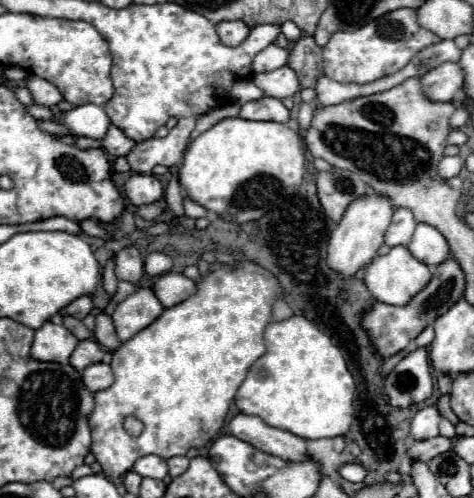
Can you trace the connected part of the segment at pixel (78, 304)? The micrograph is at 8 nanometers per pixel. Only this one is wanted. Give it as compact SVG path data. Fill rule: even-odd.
M79 296L79 298L75 298L71 304L65 306L65 314L71 314L71 316L83 320L83 318L91 312L91 308L93 308L91 298L89 298L89 296Z

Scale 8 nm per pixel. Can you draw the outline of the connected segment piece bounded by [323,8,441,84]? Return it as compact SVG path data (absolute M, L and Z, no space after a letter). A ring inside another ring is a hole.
M399 8L397 12L389 12L361 26L357 32L335 32L329 44L323 48L325 76L329 76L335 82L375 82L383 76L399 72L421 48L437 44L439 40L439 36L417 24L415 10Z

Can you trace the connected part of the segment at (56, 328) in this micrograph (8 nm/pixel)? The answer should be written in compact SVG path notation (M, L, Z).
M45 322L37 332L31 346L31 356L41 362L69 364L69 356L79 340L65 328L53 322Z

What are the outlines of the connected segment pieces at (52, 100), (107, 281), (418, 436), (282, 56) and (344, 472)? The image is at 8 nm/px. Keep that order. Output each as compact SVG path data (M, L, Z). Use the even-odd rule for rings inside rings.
M31 74L31 76L27 78L27 88L29 88L29 92L31 92L33 102L39 104L39 106L51 108L51 106L55 106L57 102L63 100L61 92L59 92L53 84L49 84L47 80L43 80L43 78L35 76L35 74Z
M107 262L105 272L103 272L103 288L109 296L115 296L115 292L117 292L115 286L117 286L117 276L113 272L113 262Z
M427 406L415 414L411 422L411 438L413 440L429 440L439 434L439 410L435 406Z
M269 44L265 50L261 50L255 56L255 60L253 60L253 72L261 74L261 72L277 70L277 68L281 68L281 66L287 64L287 56L289 56L289 52L285 48Z
M345 464L339 468L339 474L349 482L361 482L365 478L365 470L359 464Z

